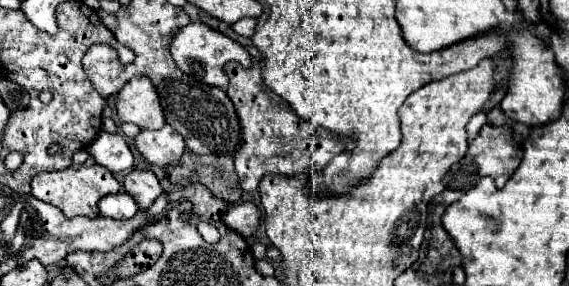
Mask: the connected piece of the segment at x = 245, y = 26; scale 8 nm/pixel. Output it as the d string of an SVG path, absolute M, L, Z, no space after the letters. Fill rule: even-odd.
M246 17L246 19L240 19L232 25L232 29L238 33L238 35L244 35L244 37L252 37L254 35L254 27L256 27L256 19L252 17Z

